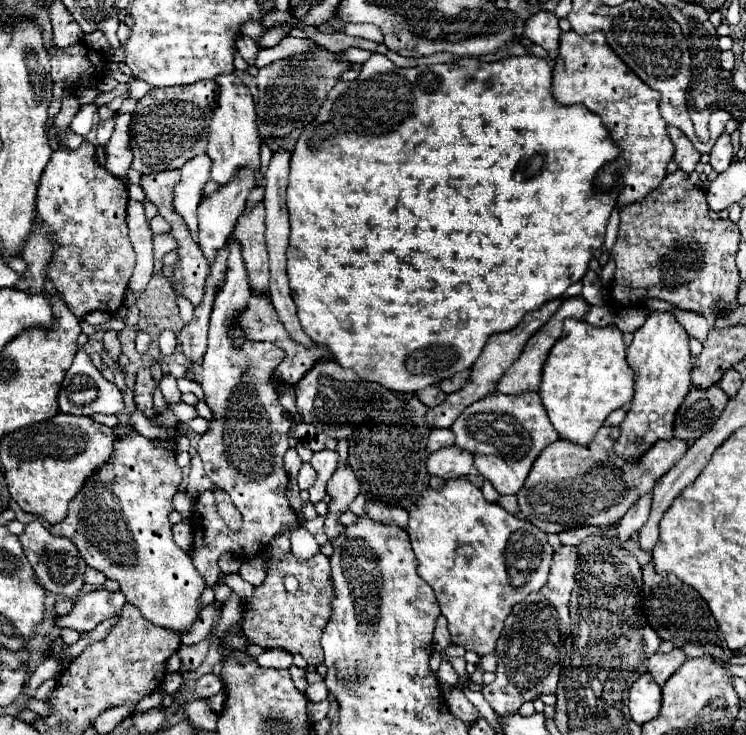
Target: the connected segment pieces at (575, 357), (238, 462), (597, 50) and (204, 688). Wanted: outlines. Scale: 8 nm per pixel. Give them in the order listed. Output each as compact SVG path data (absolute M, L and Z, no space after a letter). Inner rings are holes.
M575 318L565 320L563 334L545 360L539 394L559 436L589 444L609 412L631 402L635 394L635 370L627 364L623 332L615 324L599 328Z
M233 234L227 240L227 248L229 248L229 256L227 256L225 282L215 292L211 324L209 324L209 346L207 346L207 354L203 356L203 364L201 364L201 368L203 368L201 386L203 386L205 402L211 408L213 418L209 420L209 428L199 438L197 452L203 460L207 478L211 482L215 482L217 488L227 490L233 504L243 514L243 528L233 532L225 526L225 522L221 520L221 516L215 508L215 498L213 498L211 490L203 492L195 500L191 522L197 528L195 528L195 542L193 542L193 556L191 558L193 558L193 564L199 570L199 574L205 578L207 586L215 586L219 582L219 576L221 576L219 558L223 554L230 552L243 556L257 556L263 548L269 546L269 542L275 536L285 534L285 532L293 532L295 528L301 526L297 512L289 506L289 500L285 498L289 478L287 478L287 472L283 468L283 456L289 450L287 438L289 438L289 430L291 430L293 422L287 416L285 408L279 404L275 386L271 384L273 370L281 364L285 352L271 342L255 342L255 340L247 340L243 336L243 328L239 328L235 318L239 316L239 312L243 312L243 308L247 308L247 300L251 298L251 286L249 286L245 264L243 264L241 242Z
M567 32L561 36L561 46L559 46L559 56L553 66L553 98L561 106L571 106L571 104L583 104L589 108L593 114L601 116L603 126L609 130L611 140L619 146L621 154L609 162L601 174L597 176L597 190L599 192L609 192L609 190L619 190L617 196L617 206L625 208L639 198L645 198L649 192L657 190L657 186L663 182L667 176L667 164L673 158L673 144L667 136L667 122L659 114L659 92L649 88L641 78L637 78L619 58L615 52L605 42L605 36L601 32L593 32L587 36L579 36L575 32Z
M205 674L205 676L201 676L201 678L197 680L197 684L195 684L195 692L197 692L199 698L211 698L211 696L215 696L221 688L223 688L223 684L221 684L219 676L215 676L215 674Z

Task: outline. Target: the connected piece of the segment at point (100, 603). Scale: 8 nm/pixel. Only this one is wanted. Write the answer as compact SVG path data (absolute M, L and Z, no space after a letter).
M93 590L81 596L75 604L75 608L57 620L61 628L69 626L77 632L93 630L99 622L109 620L121 612L125 604L125 596L121 592L109 592L109 590Z

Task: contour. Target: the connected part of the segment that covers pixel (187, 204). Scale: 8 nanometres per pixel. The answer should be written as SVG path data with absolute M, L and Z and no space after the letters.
M207 154L195 156L181 168L181 182L175 186L173 206L185 218L193 240L197 240L195 210L203 198L203 186L211 178L209 172L211 172L211 158Z

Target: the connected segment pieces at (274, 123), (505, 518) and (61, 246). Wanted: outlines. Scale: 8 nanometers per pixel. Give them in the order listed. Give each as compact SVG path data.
M317 48L311 52L311 58L307 58L307 64L301 64L301 60L285 62L277 60L257 74L257 88L259 88L259 102L257 102L257 124L261 142L265 142L269 136L283 138L289 136L293 130L301 132L303 126L307 126L317 110L319 104L325 100L329 90L335 86L341 72L349 68L349 62L341 60L341 54L331 54L323 48Z
M467 478L447 480L441 490L425 490L419 502L409 510L409 538L419 560L419 576L435 590L441 604L441 614L449 622L451 642L473 650L479 656L495 652L495 640L503 630L503 622L511 608L525 600L531 592L545 586L549 568L553 564L553 548L547 542L547 534L535 524L519 520L495 502L483 498L481 488Z
M83 142L77 150L57 148L43 170L37 190L37 212L53 236L53 256L47 274L69 310L83 318L89 312L115 312L131 278L136 254L127 236L127 186L95 160L95 146Z

